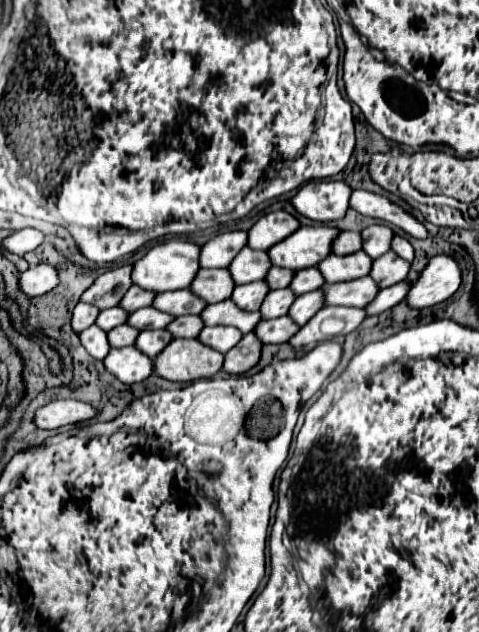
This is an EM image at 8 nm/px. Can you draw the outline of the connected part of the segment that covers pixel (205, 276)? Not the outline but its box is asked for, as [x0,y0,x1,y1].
[190,268,236,304]

